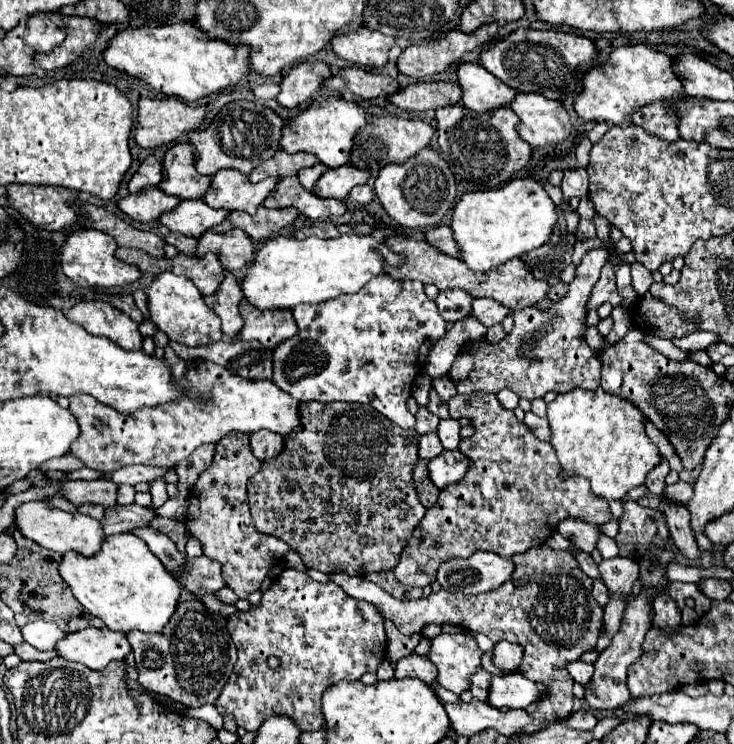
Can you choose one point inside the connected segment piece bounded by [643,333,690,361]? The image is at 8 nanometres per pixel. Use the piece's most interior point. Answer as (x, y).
(666, 347)

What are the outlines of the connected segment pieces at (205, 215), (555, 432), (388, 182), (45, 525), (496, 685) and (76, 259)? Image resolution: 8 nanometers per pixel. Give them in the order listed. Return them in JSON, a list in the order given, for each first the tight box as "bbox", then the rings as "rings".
[{"bbox":[159,199,229,239],"rings":[[[189,199],[189,201],[181,201],[173,211],[161,215],[159,223],[169,227],[169,231],[199,239],[205,231],[219,225],[227,217],[227,213],[229,211],[223,211],[223,209],[219,211],[219,209],[209,207],[201,199],[197,201]]]},{"bbox":[547,387,661,501],"rings":[[[601,387],[589,389],[573,389],[569,393],[561,393],[553,403],[547,407],[547,419],[551,427],[551,445],[561,463],[561,475],[571,477],[579,475],[591,481],[591,493],[605,501],[625,501],[627,493],[645,481],[645,475],[661,461],[657,447],[645,433],[643,427],[643,413],[631,405],[629,401],[605,393]]]},{"bbox":[375,147,455,229],"rings":[[[431,147],[411,155],[403,165],[387,165],[379,171],[375,181],[375,193],[383,209],[403,227],[427,229],[441,223],[445,213],[455,207],[455,177],[449,165]]]},{"bbox":[15,501,105,557],"rings":[[[27,501],[27,503],[21,503],[17,509],[15,509],[15,527],[23,533],[23,537],[39,543],[41,547],[45,549],[51,549],[51,551],[57,551],[57,553],[67,553],[67,551],[79,551],[81,555],[89,557],[93,555],[95,551],[99,551],[103,539],[105,539],[105,533],[101,529],[101,523],[87,517],[87,515],[81,515],[81,513],[65,513],[57,507],[51,507],[47,505],[45,501]]]},{"bbox":[487,673,545,709],"rings":[[[509,673],[503,677],[499,675],[491,677],[487,703],[495,709],[501,709],[501,707],[523,709],[541,697],[545,697],[543,683],[533,683],[521,673]]]},{"bbox":[61,229,141,287],"rings":[[[75,229],[67,235],[61,247],[61,267],[63,273],[77,285],[91,285],[91,287],[119,287],[133,283],[141,277],[141,271],[135,265],[127,265],[115,257],[117,243],[109,235],[95,231],[95,229]]]}]

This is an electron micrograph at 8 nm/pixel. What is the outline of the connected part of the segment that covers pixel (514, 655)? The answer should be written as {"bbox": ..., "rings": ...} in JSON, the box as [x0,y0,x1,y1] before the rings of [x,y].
{"bbox":[493,641,523,671],"rings":[[[499,641],[493,649],[493,665],[503,671],[513,671],[519,667],[523,657],[521,645],[511,645],[509,641]]]}

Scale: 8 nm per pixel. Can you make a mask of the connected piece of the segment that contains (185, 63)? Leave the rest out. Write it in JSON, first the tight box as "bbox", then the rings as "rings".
{"bbox":[103,23,249,103],"rings":[[[175,23],[163,27],[127,27],[117,33],[103,51],[109,67],[131,77],[143,79],[153,89],[195,103],[211,93],[239,83],[249,71],[249,47],[231,45],[207,37],[191,23]]]}

